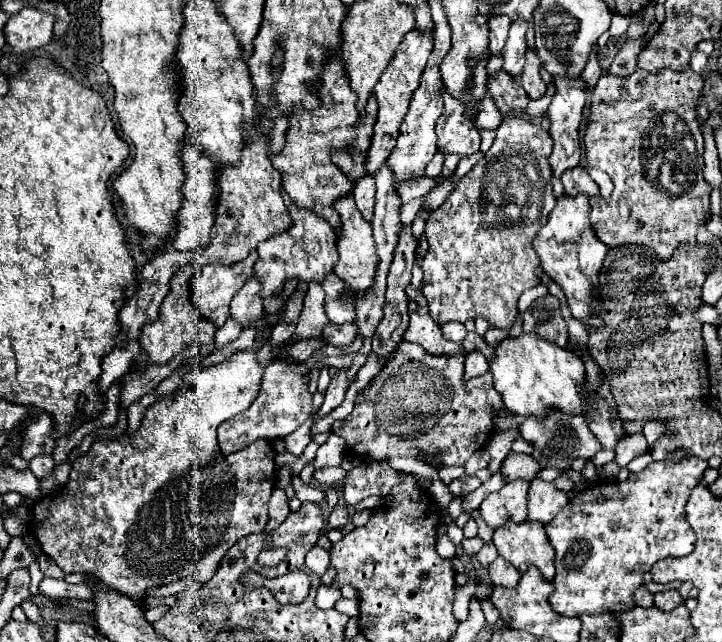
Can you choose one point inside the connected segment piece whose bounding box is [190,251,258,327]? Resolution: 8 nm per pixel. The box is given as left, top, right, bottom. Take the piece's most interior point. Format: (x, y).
(213, 288)

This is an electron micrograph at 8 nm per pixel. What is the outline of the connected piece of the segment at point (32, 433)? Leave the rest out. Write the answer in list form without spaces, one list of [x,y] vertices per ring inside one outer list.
[[[40,413],[32,423],[28,423],[22,433],[20,457],[30,461],[36,455],[52,453],[52,449],[54,449],[54,441],[50,437],[52,427],[54,427],[54,423],[48,413]]]

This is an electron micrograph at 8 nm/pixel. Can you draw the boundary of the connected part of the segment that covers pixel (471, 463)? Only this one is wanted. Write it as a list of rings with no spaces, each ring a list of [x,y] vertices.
[[[485,449],[474,453],[464,465],[466,475],[475,475],[476,471],[486,468],[490,462],[490,455]]]

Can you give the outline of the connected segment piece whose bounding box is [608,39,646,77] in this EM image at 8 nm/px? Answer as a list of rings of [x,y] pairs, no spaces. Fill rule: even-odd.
[[[644,39],[626,41],[624,47],[616,53],[616,57],[614,57],[608,73],[616,75],[616,77],[628,77],[636,69],[636,59],[638,59],[638,53],[642,51],[644,43],[646,43]]]

